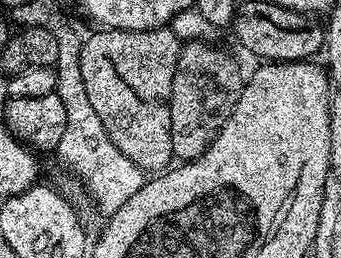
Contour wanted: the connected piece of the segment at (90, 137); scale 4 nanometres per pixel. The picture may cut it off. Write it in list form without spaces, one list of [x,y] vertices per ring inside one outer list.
[[[71,28],[57,30],[55,35],[57,37],[56,93],[63,99],[68,118],[55,154],[85,184],[103,215],[110,216],[142,188],[145,172],[111,142],[106,134],[106,128],[99,122],[94,107],[90,105],[81,68],[81,37],[79,38]]]

